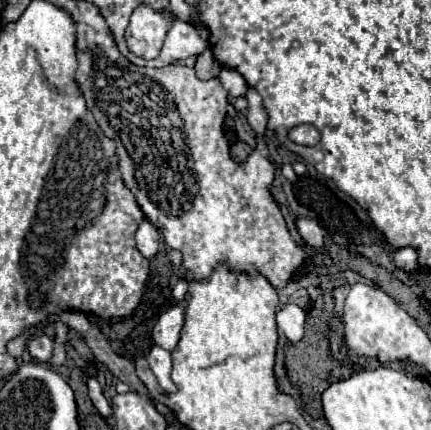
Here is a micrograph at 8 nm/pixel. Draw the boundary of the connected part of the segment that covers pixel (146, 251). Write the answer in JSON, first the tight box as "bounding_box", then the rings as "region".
{"bounding_box":[137,219,159,259],"region":[[[145,219],[137,229],[137,249],[143,257],[151,259],[159,251],[159,231]]]}

